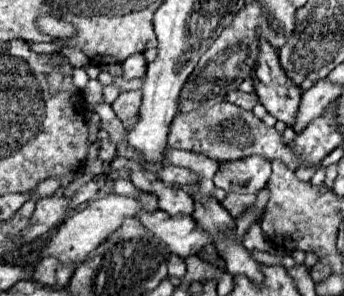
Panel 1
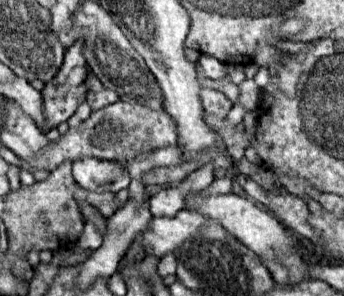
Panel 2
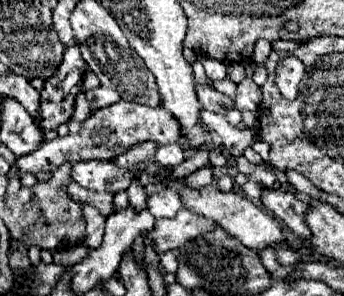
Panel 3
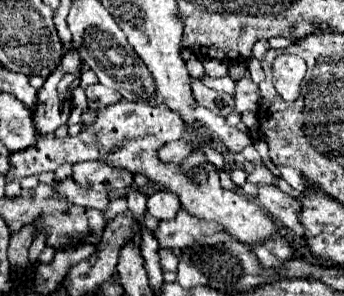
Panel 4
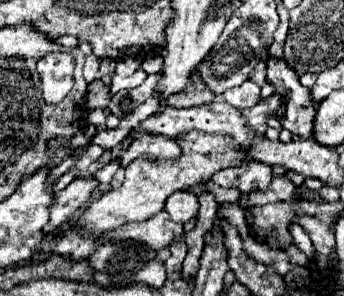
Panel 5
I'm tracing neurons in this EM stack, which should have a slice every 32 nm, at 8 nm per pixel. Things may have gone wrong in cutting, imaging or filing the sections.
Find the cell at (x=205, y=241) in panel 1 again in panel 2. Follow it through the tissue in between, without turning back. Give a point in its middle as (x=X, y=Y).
(x=164, y=236)

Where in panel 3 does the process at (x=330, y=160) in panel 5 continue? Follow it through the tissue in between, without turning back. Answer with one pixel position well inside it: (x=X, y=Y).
(x=113, y=129)

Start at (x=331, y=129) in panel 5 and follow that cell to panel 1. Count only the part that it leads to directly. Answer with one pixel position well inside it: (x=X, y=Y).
(x=321, y=138)

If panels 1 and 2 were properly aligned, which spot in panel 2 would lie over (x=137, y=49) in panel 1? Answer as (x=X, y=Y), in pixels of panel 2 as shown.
(x=206, y=49)

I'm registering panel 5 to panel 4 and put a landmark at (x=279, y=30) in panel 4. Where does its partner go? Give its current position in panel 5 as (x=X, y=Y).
(x=64, y=30)

